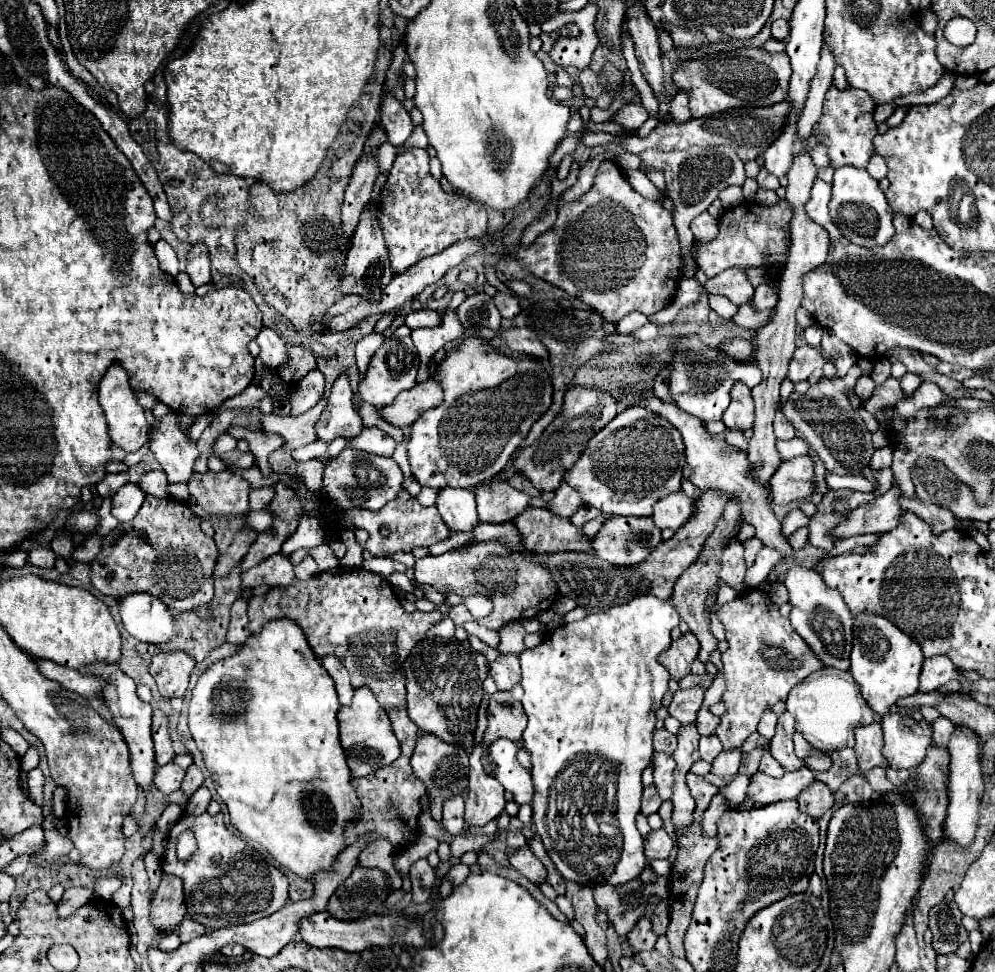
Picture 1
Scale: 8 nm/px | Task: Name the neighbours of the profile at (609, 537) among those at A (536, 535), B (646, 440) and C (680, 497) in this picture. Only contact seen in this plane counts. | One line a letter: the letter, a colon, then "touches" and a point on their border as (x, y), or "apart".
A: touches (592, 546)
B: touches (631, 515)
C: touches (655, 523)

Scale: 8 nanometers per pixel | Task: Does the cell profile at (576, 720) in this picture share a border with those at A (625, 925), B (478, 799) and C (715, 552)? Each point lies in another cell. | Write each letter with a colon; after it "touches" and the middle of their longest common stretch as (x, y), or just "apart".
A: touches (607, 883)
B: apart
C: touches (676, 608)

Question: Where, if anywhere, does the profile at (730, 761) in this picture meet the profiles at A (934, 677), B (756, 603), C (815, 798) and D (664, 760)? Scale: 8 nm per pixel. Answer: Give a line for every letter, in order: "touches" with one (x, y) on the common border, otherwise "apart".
A: apart
B: touches (731, 750)
C: apart
D: apart

